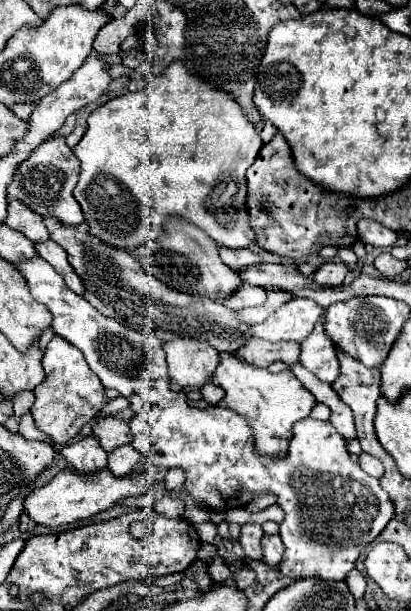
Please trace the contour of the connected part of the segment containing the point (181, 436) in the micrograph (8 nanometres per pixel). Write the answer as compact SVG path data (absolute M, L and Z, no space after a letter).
M33 257L17 263L17 271L25 277L33 299L49 307L53 315L53 323L51 323L53 331L61 335L65 341L69 341L71 345L75 345L77 349L81 349L87 365L101 379L103 387L117 389L121 395L125 395L131 401L131 409L135 411L135 417L129 421L131 433L133 433L131 445L137 451L147 455L157 467L183 469L187 475L185 489L193 499L207 505L209 509L219 509L221 499L233 499L241 491L249 491L251 497L271 491L279 497L277 505L285 511L285 521L281 523L281 531L279 531L285 543L285 555L279 565L283 575L293 579L303 579L309 575L317 575L319 579L329 579L329 581L345 579L347 573L355 567L355 561L361 555L361 551L371 541L375 541L375 537L393 519L395 515L393 501L381 489L379 481L367 475L351 459L349 451L345 449L345 439L335 431L335 427L329 421L317 421L311 417L297 421L293 427L289 455L285 459L261 457L257 455L253 445L253 431L243 417L223 407L207 407L207 409L189 407L185 393L171 391L171 387L167 385L169 375L167 375L163 343L157 337L127 329L115 319L103 317L91 303L87 303L77 293L69 291L61 275L57 275L57 271L49 267L49 263L41 257Z

